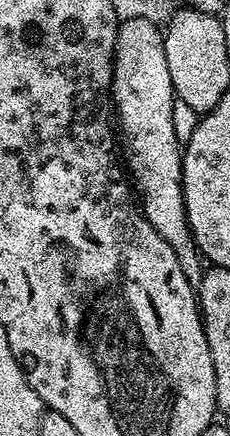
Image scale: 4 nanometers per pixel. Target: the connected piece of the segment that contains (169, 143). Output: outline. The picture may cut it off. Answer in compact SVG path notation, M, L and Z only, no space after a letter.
M143 16L124 19L118 25L113 53L113 108L119 138L123 143L123 162L142 214L151 228L155 228L155 232L171 244L187 280L196 288L201 283L203 259L185 219L181 163L183 146L176 139L172 120L174 101L171 68L167 68L162 29Z

